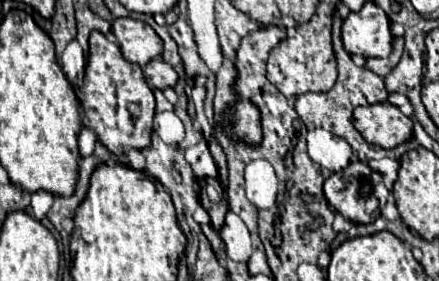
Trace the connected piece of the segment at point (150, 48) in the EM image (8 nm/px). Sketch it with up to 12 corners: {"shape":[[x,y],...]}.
{"shape":[[117,18],[111,32],[123,56],[145,66],[163,50],[141,20]]}

